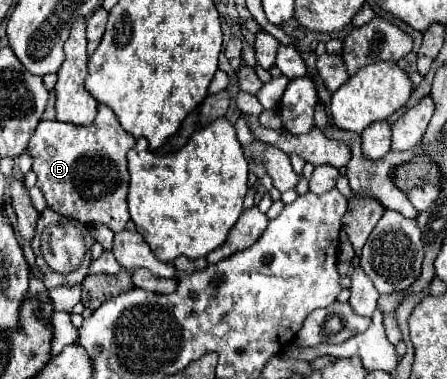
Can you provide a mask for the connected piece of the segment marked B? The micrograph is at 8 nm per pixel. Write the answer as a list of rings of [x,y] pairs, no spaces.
[[[99,105],[97,117],[89,127],[39,121],[27,149],[33,157],[37,187],[43,191],[51,209],[67,219],[87,225],[105,225],[113,233],[119,233],[129,221],[127,153],[133,149],[133,145],[133,135],[125,135],[125,131],[121,131],[121,123],[117,123],[113,111]]]

